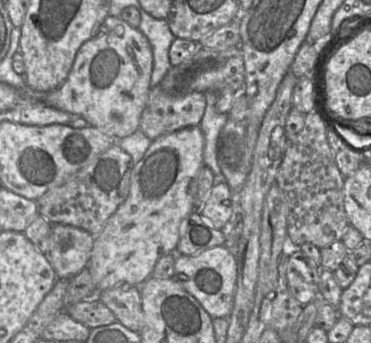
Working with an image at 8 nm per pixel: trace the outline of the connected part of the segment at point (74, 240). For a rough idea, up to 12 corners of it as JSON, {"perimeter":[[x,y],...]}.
{"perimeter":[[52,225],[47,258],[58,279],[87,267],[94,237]]}

